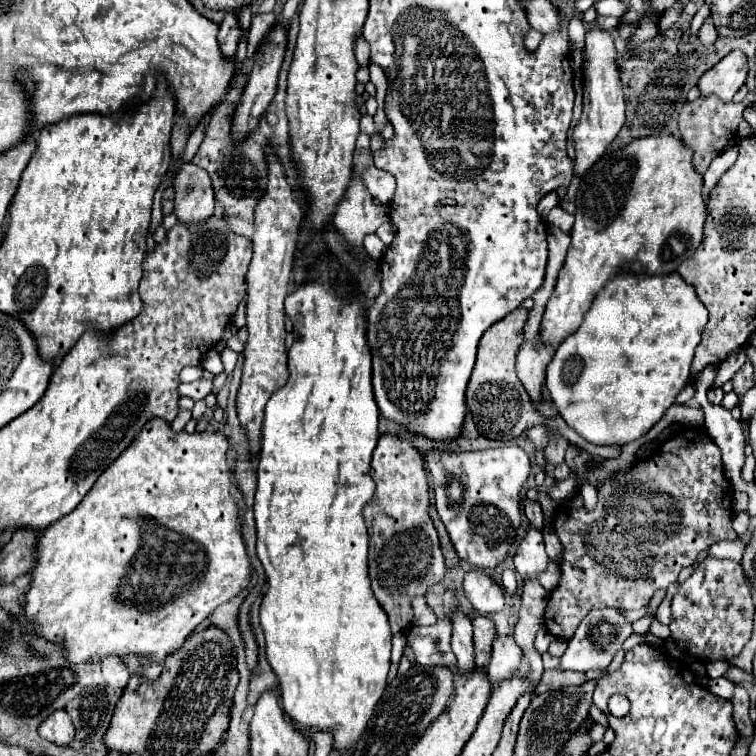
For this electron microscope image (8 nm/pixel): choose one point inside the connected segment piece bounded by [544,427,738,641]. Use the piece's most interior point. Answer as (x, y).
(636, 542)

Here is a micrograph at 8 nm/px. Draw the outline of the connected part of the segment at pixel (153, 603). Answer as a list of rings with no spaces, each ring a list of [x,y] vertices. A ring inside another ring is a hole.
[[[156,417],[156,419],[150,419],[150,421],[140,429],[140,433],[134,437],[134,441],[120,453],[120,457],[102,473],[102,477],[98,477],[98,481],[94,483],[94,489],[90,489],[90,493],[86,493],[86,497],[82,499],[82,505],[78,505],[78,509],[74,509],[74,513],[68,513],[66,517],[62,517],[62,521],[56,521],[54,525],[50,525],[50,529],[46,529],[46,531],[40,535],[38,543],[36,543],[36,567],[34,567],[34,573],[30,575],[30,589],[28,589],[26,595],[24,595],[24,615],[26,615],[28,623],[34,627],[34,637],[44,637],[44,639],[48,639],[50,643],[58,645],[58,647],[62,649],[64,657],[66,657],[70,663],[100,661],[100,659],[110,657],[110,655],[116,655],[116,657],[122,657],[122,659],[128,657],[128,655],[140,655],[140,657],[146,657],[150,663],[162,665],[164,659],[166,659],[170,653],[178,651],[178,649],[182,647],[182,643],[186,641],[186,637],[188,637],[204,619],[208,619],[208,617],[212,615],[212,611],[214,611],[218,605],[222,605],[224,601],[228,601],[230,597],[234,597],[234,595],[242,589],[242,585],[246,585],[246,581],[250,581],[250,559],[248,559],[248,555],[246,555],[246,547],[244,547],[244,541],[242,541],[242,535],[240,535],[238,509],[236,509],[236,503],[234,503],[234,499],[232,499],[232,495],[230,495],[230,483],[232,483],[230,477],[232,477],[232,475],[230,475],[230,463],[228,463],[228,459],[226,459],[228,447],[230,447],[230,445],[228,445],[228,439],[226,439],[222,433],[212,433],[212,431],[192,433],[192,435],[188,435],[186,431],[176,433],[176,431],[170,429],[170,425],[166,425],[164,419],[158,419],[158,417]]]

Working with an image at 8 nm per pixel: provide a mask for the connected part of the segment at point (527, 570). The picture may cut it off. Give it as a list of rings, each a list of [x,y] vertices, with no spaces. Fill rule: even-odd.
[[[530,527],[514,555],[516,573],[522,579],[538,579],[538,575],[542,575],[548,569],[548,563],[550,559],[544,551],[544,539],[536,529]]]

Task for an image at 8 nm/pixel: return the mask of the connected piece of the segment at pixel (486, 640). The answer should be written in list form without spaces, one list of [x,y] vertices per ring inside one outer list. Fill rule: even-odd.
[[[476,617],[472,619],[472,627],[474,627],[474,651],[476,651],[476,661],[478,661],[478,669],[486,669],[492,657],[492,643],[498,635],[496,625],[492,619],[488,617]]]

